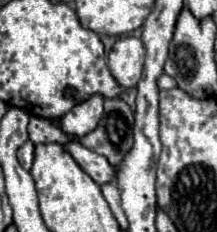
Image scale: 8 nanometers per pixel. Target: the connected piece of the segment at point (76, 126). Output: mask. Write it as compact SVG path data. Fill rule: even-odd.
M94 95L92 99L68 111L68 115L60 119L60 129L72 137L84 137L96 129L102 113L104 113L104 99L100 95Z

